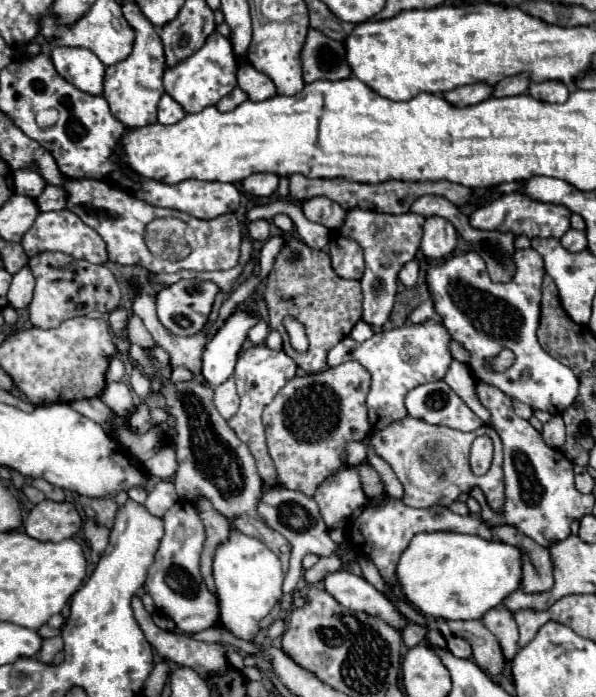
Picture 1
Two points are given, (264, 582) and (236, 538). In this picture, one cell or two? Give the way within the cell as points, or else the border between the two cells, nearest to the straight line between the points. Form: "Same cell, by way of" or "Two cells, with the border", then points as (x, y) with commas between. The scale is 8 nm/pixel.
Same cell, by way of (240, 562)

